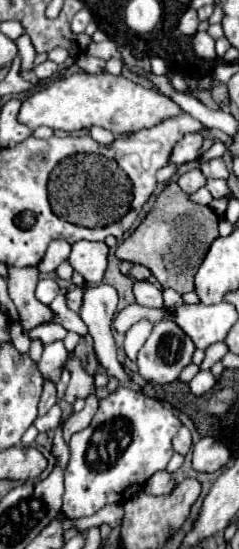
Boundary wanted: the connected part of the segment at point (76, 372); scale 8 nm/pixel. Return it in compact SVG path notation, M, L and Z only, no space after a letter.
M71 358L67 368L71 370L71 380L69 380L69 386L65 390L63 400L73 404L77 398L87 398L89 394L93 394L93 378L83 370L81 362Z

